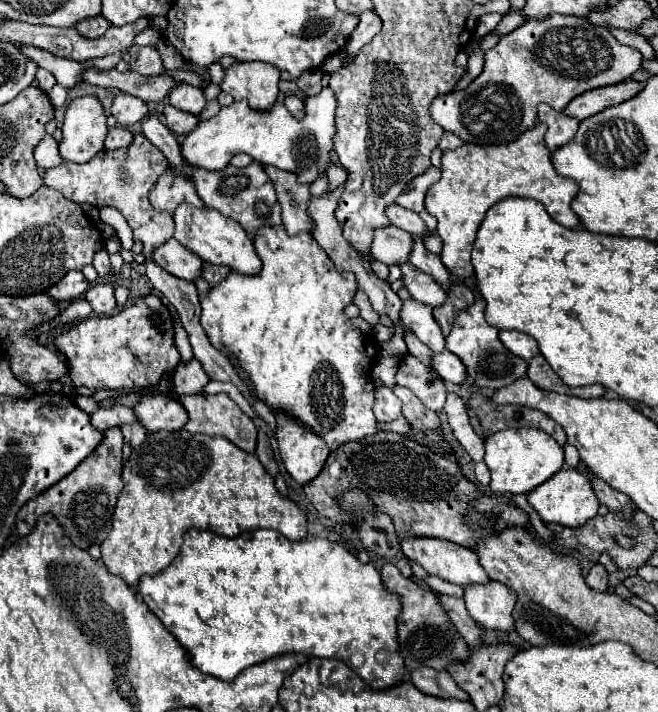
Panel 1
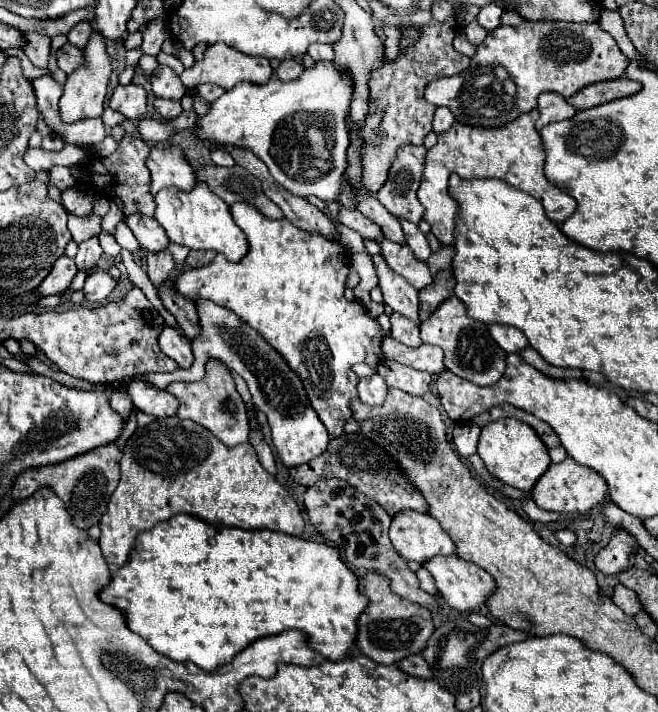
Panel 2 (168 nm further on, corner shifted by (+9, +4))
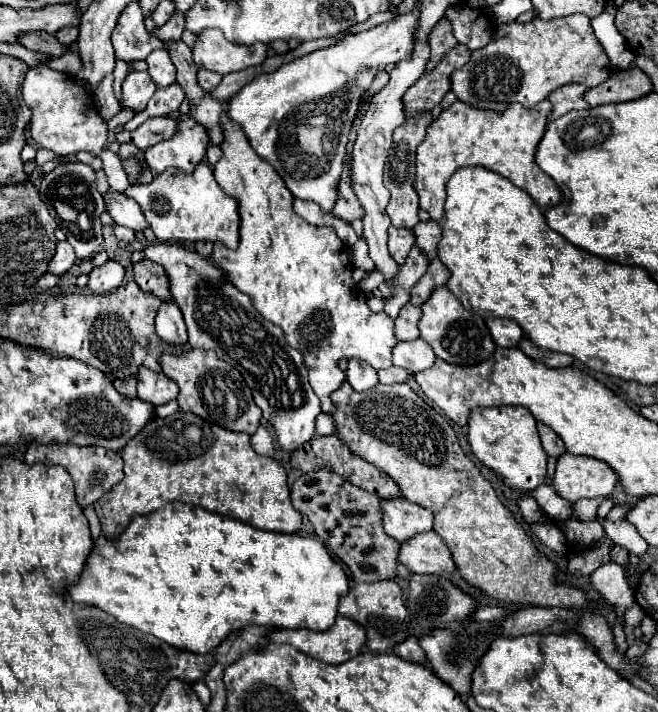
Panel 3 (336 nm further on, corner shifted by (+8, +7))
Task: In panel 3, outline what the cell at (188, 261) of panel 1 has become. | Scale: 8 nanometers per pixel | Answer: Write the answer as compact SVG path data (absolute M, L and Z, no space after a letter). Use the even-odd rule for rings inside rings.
M108 191L108 193L104 193L104 201L106 201L106 211L118 225L130 227L134 231L144 231L144 227L148 227L144 215L142 215L142 209L128 195Z

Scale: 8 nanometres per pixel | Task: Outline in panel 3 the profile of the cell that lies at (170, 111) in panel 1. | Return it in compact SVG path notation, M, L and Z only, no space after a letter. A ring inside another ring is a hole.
M172 83L164 89L158 89L154 93L154 97L150 99L148 107L142 113L136 113L134 119L130 119L124 127L127 131L133 131L150 117L160 117L160 115L174 113L174 111L178 111L182 101L184 101L184 91L182 91L182 87L178 87L178 83Z

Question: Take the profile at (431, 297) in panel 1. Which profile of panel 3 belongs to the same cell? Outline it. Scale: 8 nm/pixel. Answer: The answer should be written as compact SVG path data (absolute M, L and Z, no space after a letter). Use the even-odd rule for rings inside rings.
M404 227L388 229L388 251L398 265L404 263L408 251L414 247L414 243L416 243L416 235L412 229L404 229Z

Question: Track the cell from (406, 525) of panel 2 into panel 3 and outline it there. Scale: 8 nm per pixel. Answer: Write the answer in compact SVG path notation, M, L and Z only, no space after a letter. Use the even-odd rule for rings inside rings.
M404 497L396 499L382 499L382 521L384 521L384 531L392 535L398 543L404 543L416 533L430 531L434 523L432 511L406 501Z

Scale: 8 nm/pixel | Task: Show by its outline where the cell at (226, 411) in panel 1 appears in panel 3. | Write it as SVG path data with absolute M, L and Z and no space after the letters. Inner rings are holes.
M188 349L182 359L180 355L162 353L158 357L158 363L162 367L162 373L170 379L174 379L180 387L178 393L178 405L180 411L192 411L194 415L212 421L220 427L226 427L230 431L244 431L244 433L256 433L260 425L260 409L252 399L252 393L248 385L244 383L242 375L230 367L226 361L218 359L214 351L206 349Z

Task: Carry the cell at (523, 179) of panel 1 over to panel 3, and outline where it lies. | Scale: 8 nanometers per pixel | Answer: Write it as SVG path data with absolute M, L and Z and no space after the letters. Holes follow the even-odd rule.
M460 101L452 103L448 109L442 109L438 119L430 123L424 141L418 145L416 151L414 189L418 193L420 207L430 213L432 221L442 221L446 181L456 169L468 165L482 165L490 171L504 175L518 189L526 191L540 209L558 205L562 201L558 185L546 173L542 173L534 161L534 153L546 131L550 113L552 113L550 101L542 101L534 109L526 109L518 103L512 103L512 107L506 107L504 113L484 111Z

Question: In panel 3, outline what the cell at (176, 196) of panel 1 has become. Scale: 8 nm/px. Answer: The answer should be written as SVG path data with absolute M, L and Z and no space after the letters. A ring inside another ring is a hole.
M188 115L178 121L178 131L174 133L174 137L146 149L144 159L154 173L162 173L170 167L192 173L196 165L204 159L210 145L206 133L206 127Z

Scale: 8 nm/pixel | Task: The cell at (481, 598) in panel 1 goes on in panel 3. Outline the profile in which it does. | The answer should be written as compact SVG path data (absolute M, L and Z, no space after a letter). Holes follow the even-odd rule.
M434 531L418 533L400 543L398 563L406 565L412 573L452 573L456 571L448 547Z

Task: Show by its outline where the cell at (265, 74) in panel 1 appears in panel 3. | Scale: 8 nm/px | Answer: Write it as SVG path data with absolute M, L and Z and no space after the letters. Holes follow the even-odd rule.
M206 29L196 35L192 59L198 67L228 75L232 71L242 71L246 67L260 65L266 59L266 51L268 47L264 43L238 45L228 41L222 31Z

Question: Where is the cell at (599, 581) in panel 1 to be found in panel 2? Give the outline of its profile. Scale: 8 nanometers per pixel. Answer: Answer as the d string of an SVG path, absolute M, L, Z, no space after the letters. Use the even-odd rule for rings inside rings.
M615 530L615 536L609 540L609 544L595 556L595 568L603 574L619 574L627 568L627 560L633 552L635 540L631 540L625 532Z

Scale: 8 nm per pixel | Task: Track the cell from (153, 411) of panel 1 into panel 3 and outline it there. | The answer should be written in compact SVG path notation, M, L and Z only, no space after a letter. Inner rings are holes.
M140 367L138 371L138 397L154 403L154 405L164 405L178 395L178 385L168 379L162 373L154 373L146 367Z

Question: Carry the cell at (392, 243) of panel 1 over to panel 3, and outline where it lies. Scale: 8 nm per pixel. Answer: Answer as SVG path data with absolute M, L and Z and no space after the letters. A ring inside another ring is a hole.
M352 129L350 131L350 137L348 137L348 145L346 145L346 157L344 157L344 169L342 169L342 175L340 175L340 181L338 181L338 199L336 199L336 205L334 205L334 215L342 217L344 221L352 223L356 219L362 219L362 205L358 203L354 191L350 191L350 157L352 157L352 143L356 141L356 131Z

